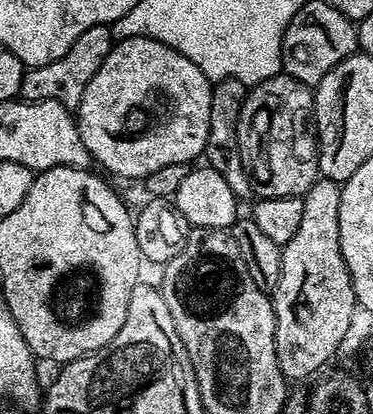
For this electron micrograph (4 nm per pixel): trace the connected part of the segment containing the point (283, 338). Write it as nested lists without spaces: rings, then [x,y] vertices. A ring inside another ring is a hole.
[[[319,178],[313,183],[306,194],[301,196],[302,204],[304,205],[304,214],[300,220],[300,226],[296,228],[296,234],[292,236],[292,241],[288,241],[282,247],[282,264],[280,265],[280,281],[276,281],[272,292],[272,302],[274,304],[274,321],[276,331],[274,333],[274,344],[276,345],[276,357],[278,364],[282,370],[282,374],[287,380],[306,379],[309,375],[317,376],[322,366],[333,357],[334,354],[339,354],[340,348],[346,342],[346,336],[351,334],[352,327],[350,322],[354,319],[354,311],[356,312],[356,300],[354,298],[354,290],[352,289],[352,281],[350,274],[346,268],[344,257],[340,253],[340,197],[342,196],[342,188],[339,184],[334,183],[330,179]]]

